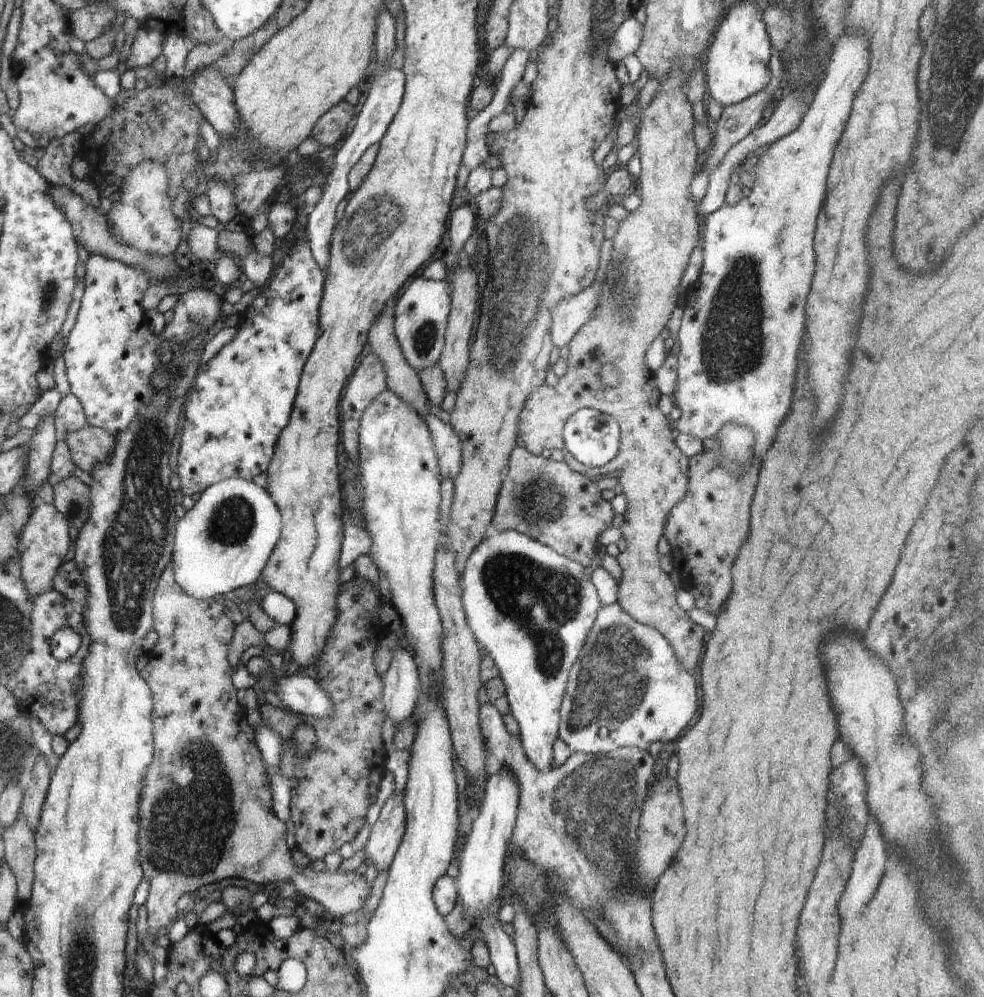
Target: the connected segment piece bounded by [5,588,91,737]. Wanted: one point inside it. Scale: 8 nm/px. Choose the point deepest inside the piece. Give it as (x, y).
(48, 690)

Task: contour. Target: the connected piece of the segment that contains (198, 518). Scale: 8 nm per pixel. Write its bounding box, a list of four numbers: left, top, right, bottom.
[171,477,282,599]

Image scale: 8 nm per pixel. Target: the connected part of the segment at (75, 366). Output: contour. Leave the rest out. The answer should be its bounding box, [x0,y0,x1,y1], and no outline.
[62,254,223,436]

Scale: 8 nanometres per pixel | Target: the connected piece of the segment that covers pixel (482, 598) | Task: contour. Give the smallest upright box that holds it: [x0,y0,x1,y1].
[461,530,601,772]

